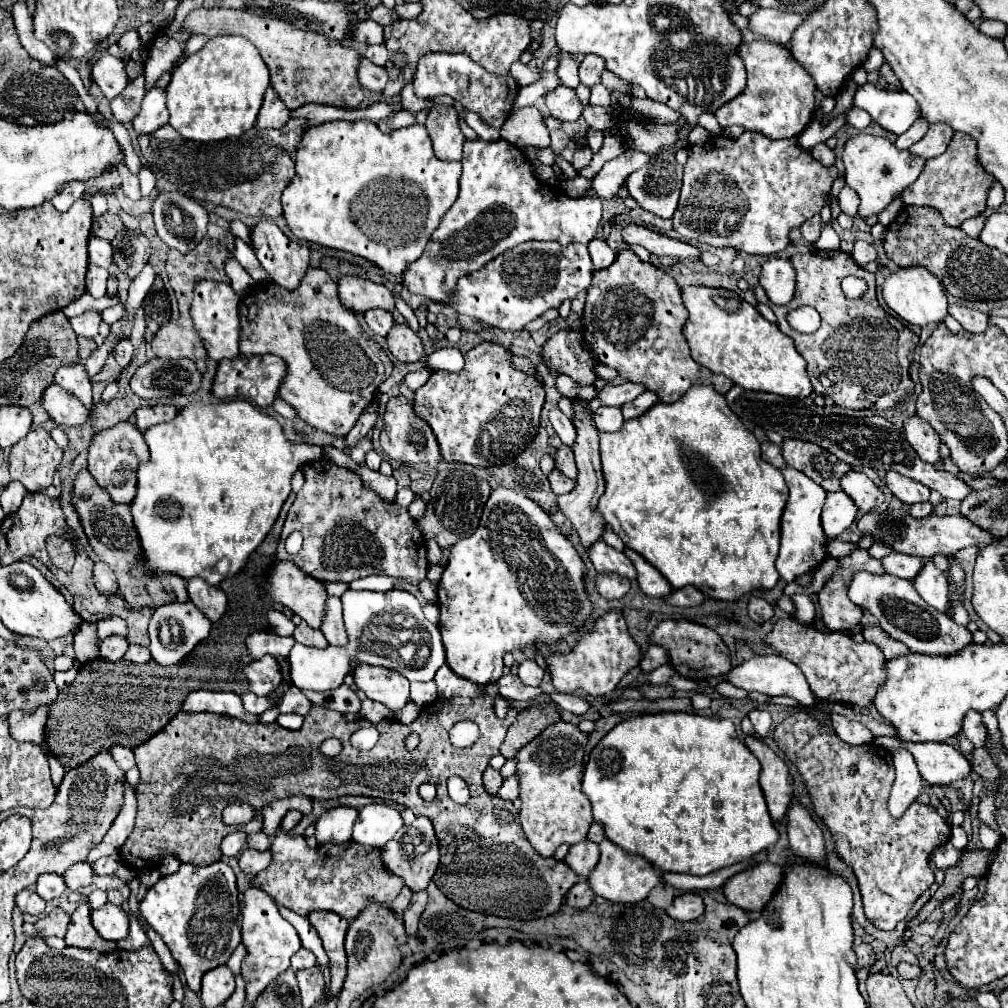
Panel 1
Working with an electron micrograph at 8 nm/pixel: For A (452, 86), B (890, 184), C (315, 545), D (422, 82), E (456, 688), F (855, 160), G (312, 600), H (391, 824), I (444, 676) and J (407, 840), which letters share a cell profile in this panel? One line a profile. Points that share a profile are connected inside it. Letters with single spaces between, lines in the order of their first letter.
A D
B F
C
E I
G
H
J

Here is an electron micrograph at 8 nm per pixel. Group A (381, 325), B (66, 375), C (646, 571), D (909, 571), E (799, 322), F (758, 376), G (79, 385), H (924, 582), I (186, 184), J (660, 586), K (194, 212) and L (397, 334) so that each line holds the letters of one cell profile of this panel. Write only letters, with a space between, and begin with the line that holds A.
A
B G
C J
D
E
F
H
I
K
L

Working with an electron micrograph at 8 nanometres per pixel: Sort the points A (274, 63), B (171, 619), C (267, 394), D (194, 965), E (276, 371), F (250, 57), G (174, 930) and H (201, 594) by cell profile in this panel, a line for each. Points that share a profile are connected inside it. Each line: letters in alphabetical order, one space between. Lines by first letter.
A
B
C E
D G
F
H

